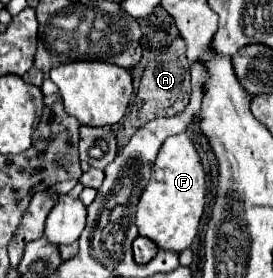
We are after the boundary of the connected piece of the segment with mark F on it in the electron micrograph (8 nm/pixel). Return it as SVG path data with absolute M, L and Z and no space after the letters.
M187 133L169 137L155 159L151 179L137 205L139 235L149 237L159 249L183 251L189 247L199 231L201 215L207 203L207 175L201 165L197 145Z

